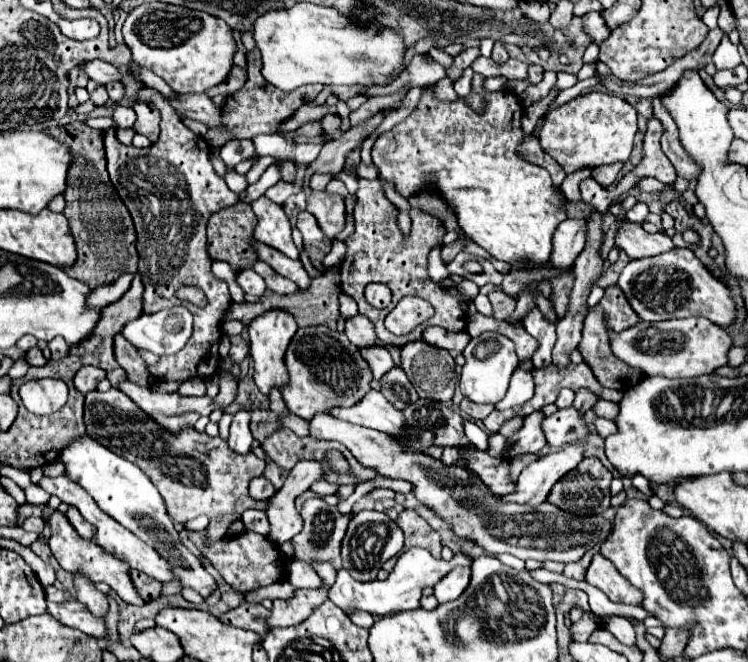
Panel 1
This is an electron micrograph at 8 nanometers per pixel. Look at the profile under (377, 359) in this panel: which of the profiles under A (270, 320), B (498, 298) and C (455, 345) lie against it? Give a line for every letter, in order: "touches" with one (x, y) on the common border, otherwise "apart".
A: apart
B: apart
C: apart

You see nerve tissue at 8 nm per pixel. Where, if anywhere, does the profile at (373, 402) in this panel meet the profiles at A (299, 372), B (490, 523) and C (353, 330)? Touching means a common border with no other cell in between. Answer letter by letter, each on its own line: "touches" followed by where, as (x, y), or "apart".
A: touches (350, 405)
B: touches (362, 426)
C: apart

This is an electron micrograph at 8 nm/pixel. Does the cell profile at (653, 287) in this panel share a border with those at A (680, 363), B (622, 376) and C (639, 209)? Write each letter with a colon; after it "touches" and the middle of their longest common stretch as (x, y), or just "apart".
A: touches (683, 318)
B: touches (628, 301)
C: apart

